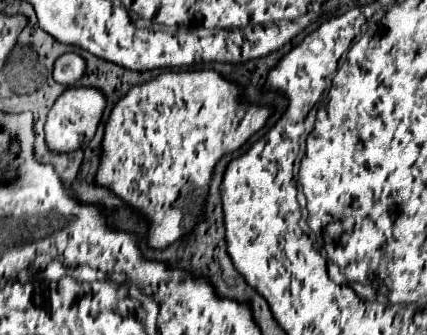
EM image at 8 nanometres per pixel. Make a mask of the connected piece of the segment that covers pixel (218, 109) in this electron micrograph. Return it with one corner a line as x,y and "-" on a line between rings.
185,71
161,73
157,79
131,89
111,111
103,137
103,159
95,181
113,189
129,205
137,207
149,221
149,245
161,249
181,235
185,203
195,187
207,189
209,175
223,153
239,149
253,133
257,133
271,111
267,107
251,107
239,103
241,89
217,71

